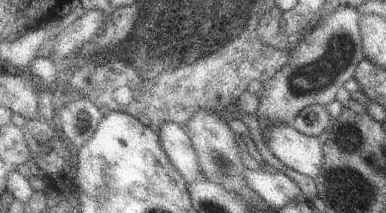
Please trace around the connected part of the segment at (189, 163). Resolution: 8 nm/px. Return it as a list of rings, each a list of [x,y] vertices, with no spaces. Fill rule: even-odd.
[[[167,121],[160,125],[158,132],[164,149],[175,166],[183,173],[187,183],[204,179],[196,148],[184,127],[173,121]]]

